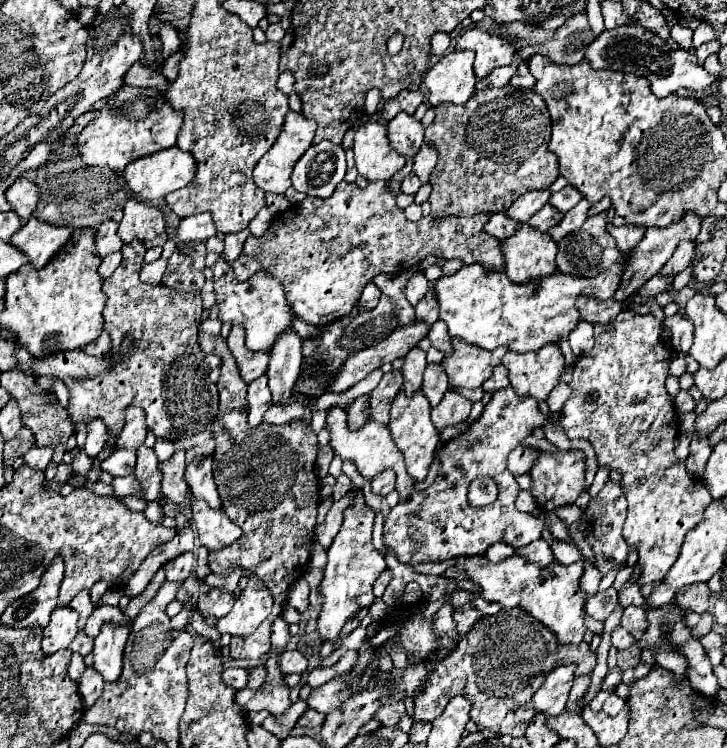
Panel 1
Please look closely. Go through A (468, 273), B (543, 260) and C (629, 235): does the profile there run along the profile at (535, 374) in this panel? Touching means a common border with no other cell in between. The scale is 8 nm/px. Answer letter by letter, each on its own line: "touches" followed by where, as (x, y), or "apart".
A: touches (531, 351)
B: apart
C: apart

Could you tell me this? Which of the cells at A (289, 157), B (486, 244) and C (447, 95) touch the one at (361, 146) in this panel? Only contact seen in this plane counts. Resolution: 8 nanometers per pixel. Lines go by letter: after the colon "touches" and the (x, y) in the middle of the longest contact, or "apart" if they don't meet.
A: apart
B: touches (377, 180)
C: apart

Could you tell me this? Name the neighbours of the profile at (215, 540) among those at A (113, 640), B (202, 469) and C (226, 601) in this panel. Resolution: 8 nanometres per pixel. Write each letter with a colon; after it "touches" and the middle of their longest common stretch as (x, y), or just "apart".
A: apart
B: touches (207, 504)
C: apart

